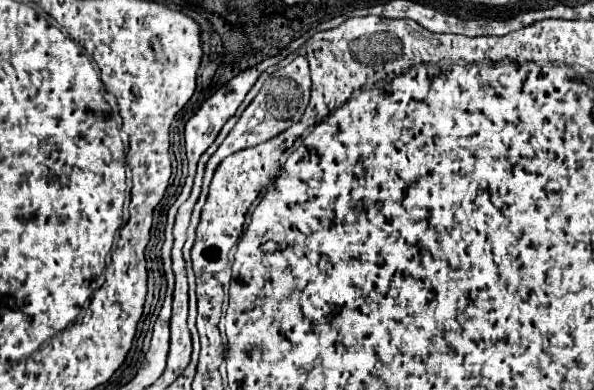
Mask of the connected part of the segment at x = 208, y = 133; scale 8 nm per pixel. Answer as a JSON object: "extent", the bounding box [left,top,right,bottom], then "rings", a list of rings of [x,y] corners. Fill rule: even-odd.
{"extent":[184,61,269,175],"rings":[[[269,61],[257,65],[257,67],[249,67],[245,71],[241,71],[237,77],[233,77],[229,83],[225,83],[223,87],[219,87],[215,93],[213,93],[213,99],[207,99],[199,111],[185,123],[184,139],[185,139],[185,151],[187,151],[187,159],[189,159],[189,175],[195,171],[197,167],[197,161],[201,157],[201,153],[205,153],[205,149],[215,141],[215,137],[219,135],[221,127],[227,123],[229,117],[235,115],[237,107],[241,105],[241,101],[245,99],[245,95],[249,93],[249,89],[255,85],[255,81],[259,79],[259,75],[269,67]]]}

